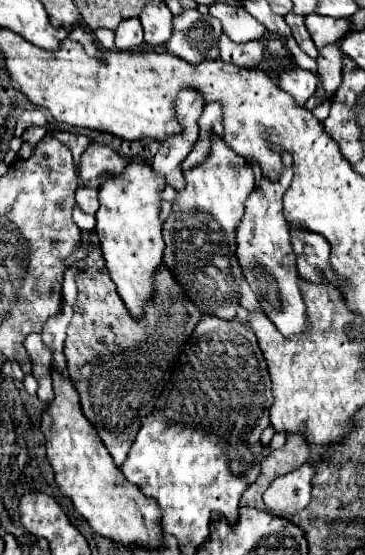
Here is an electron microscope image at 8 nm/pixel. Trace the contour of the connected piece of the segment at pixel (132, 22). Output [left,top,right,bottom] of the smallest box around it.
[116,19,144,51]

